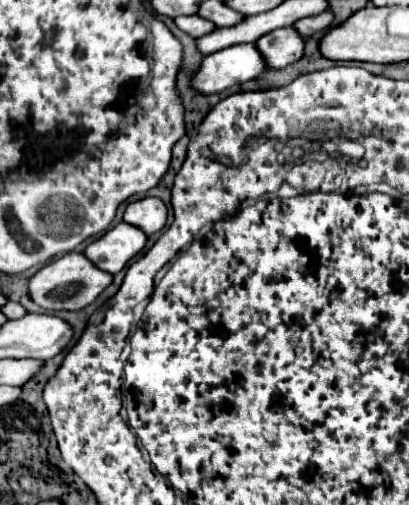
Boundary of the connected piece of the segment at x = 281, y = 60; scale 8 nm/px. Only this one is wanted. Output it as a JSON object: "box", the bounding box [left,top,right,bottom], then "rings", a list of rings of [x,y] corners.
{"box":[255,26,303,70],"rings":[[[291,26],[265,34],[255,42],[255,46],[263,56],[267,70],[279,70],[303,56],[303,40],[293,32]]]}

